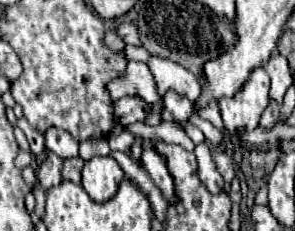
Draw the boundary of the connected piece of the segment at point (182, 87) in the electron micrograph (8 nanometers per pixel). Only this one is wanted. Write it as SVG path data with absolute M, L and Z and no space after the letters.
M150 57L148 67L156 79L158 93L164 95L166 89L178 91L188 101L198 101L202 95L202 85L196 75L192 75L188 69L184 69L178 63L170 63L168 59Z

